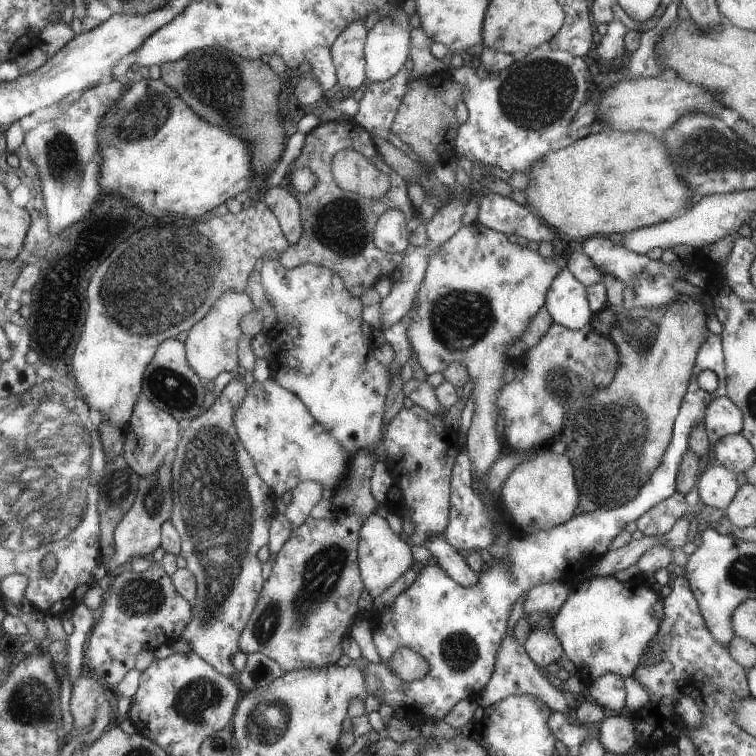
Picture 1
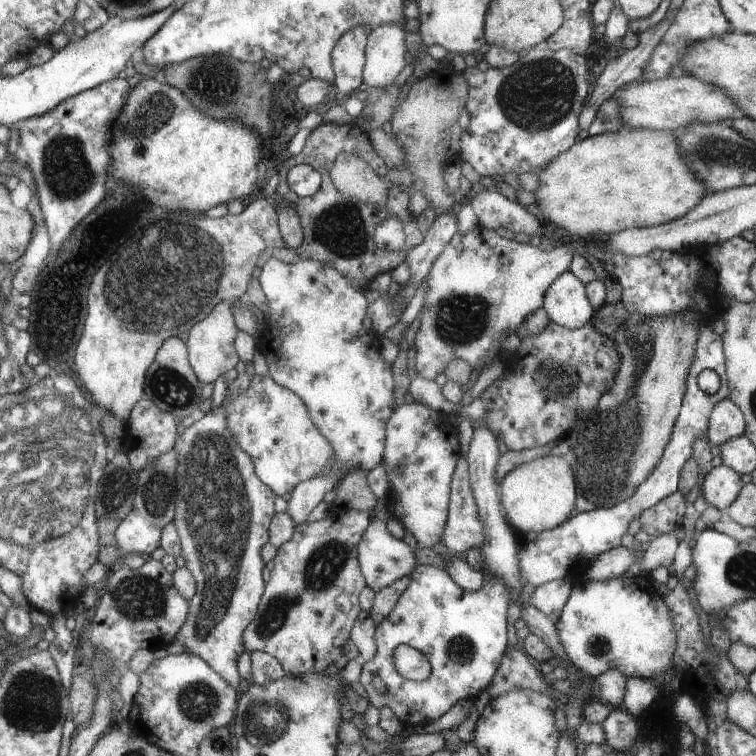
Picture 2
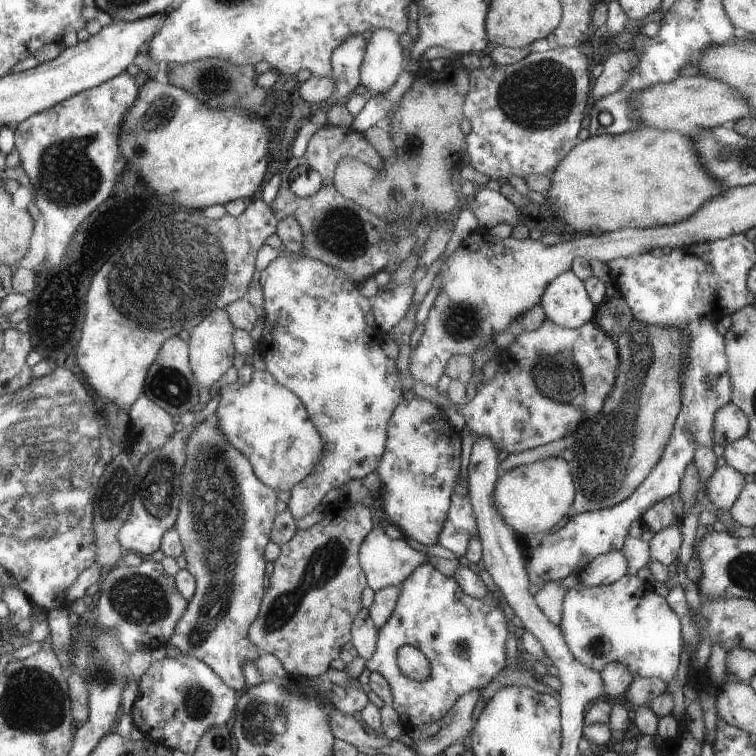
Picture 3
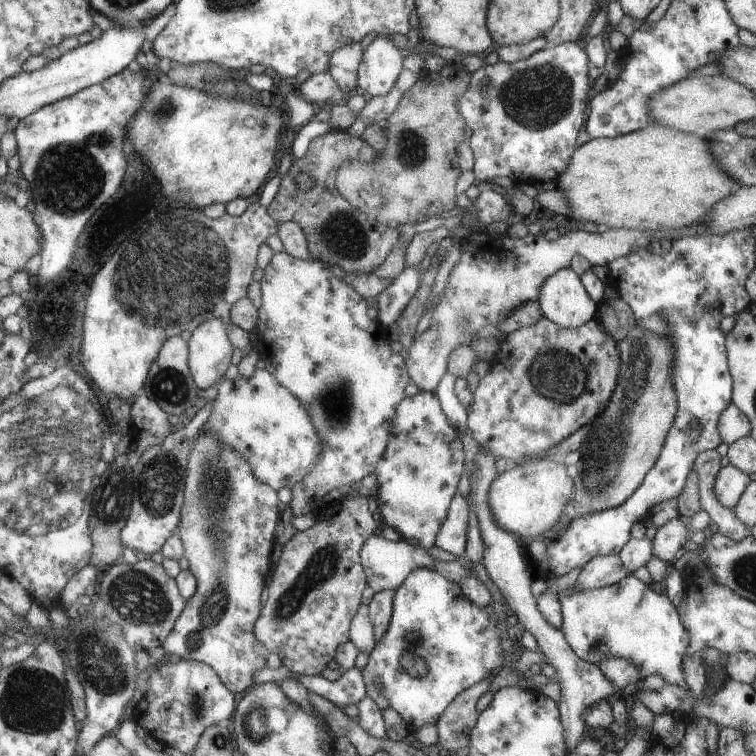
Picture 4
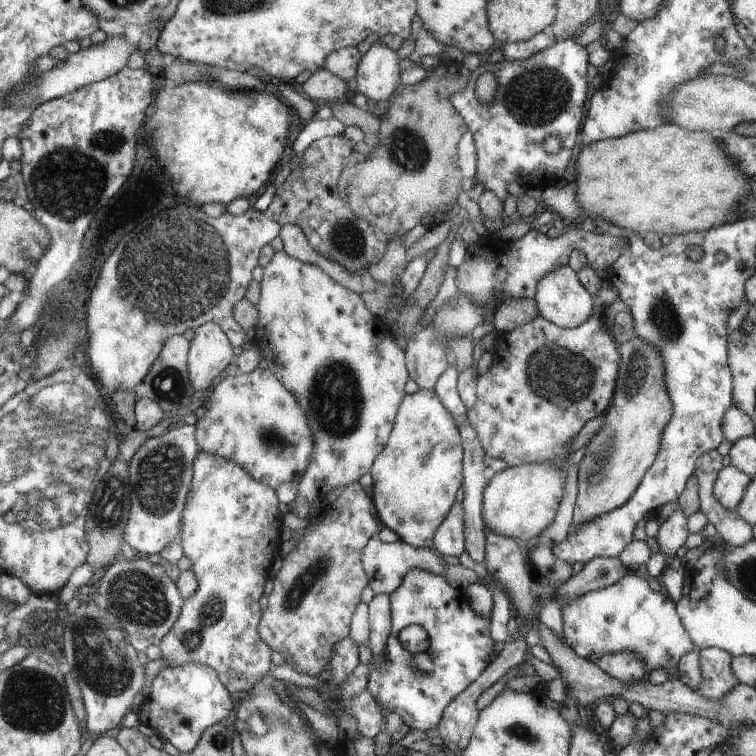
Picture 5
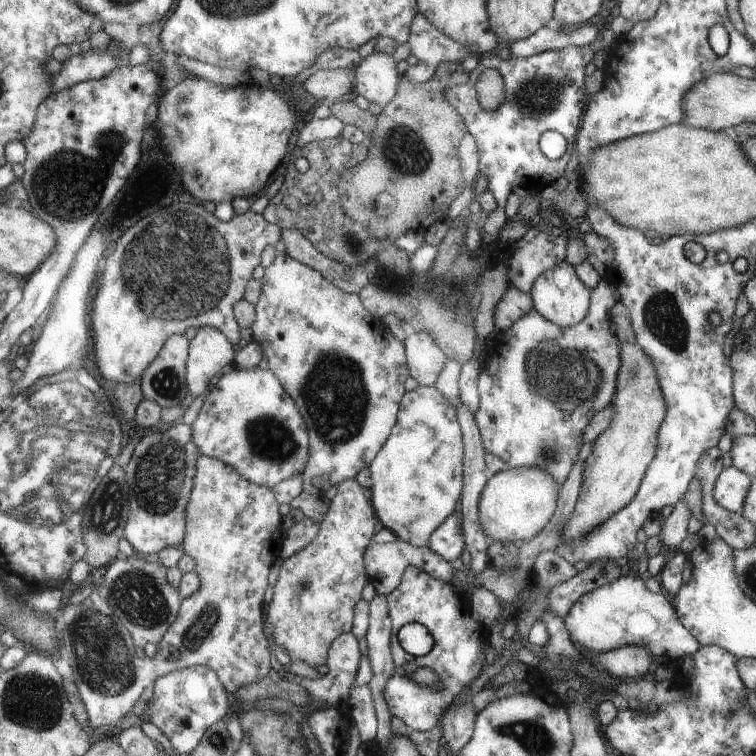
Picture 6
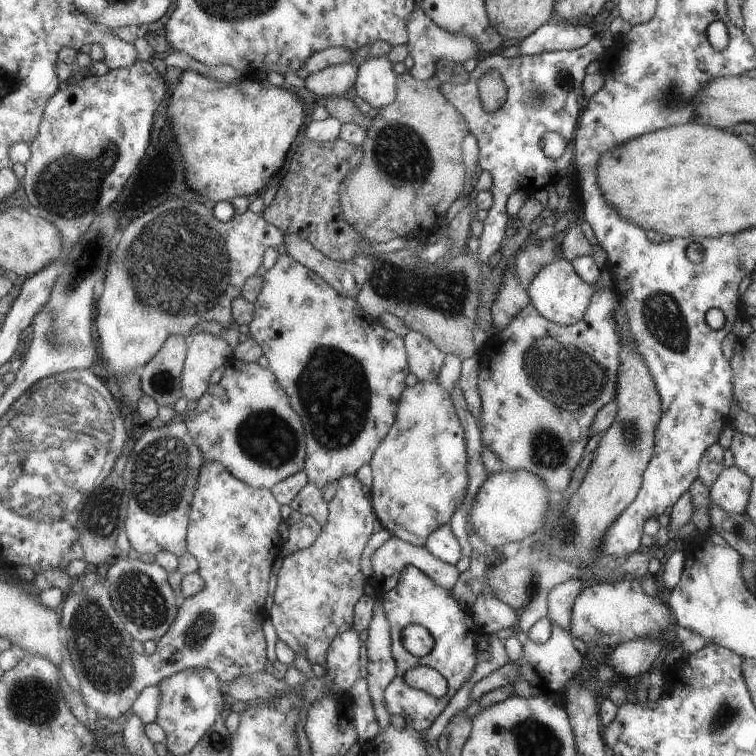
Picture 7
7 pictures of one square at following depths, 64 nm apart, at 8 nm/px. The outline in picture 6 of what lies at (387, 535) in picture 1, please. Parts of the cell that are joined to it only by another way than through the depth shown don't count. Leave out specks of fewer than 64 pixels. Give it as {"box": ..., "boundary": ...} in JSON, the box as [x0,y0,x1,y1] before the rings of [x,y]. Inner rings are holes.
{"box":[365,539,453,595],"boundary":[[[394,539],[391,542],[368,544],[365,555],[365,569],[368,571],[369,584],[375,589],[375,593],[387,595],[391,590],[397,588],[401,574],[407,566],[415,566],[418,570],[429,574],[433,579],[440,579],[441,582],[449,583],[453,580],[453,567],[441,556],[432,552],[428,546],[413,547],[401,540]]]}

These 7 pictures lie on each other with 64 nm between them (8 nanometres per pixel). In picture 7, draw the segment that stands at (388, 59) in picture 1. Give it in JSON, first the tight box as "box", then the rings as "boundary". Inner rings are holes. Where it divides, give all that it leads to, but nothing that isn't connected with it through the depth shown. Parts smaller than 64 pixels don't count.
{"box":[353,55,396,110],"boundary":[[[385,55],[366,58],[357,70],[353,90],[373,109],[379,110],[391,104],[396,98],[395,72],[391,70],[388,58]]]}

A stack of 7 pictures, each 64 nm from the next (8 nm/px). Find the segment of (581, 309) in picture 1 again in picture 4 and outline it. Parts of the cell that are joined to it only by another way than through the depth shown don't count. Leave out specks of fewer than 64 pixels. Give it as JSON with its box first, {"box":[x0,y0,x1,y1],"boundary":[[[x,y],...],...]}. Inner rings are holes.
{"box":[537,267,599,329],"boundary":[[[570,267],[559,269],[543,282],[537,302],[543,317],[566,329],[595,318],[599,307]]]}

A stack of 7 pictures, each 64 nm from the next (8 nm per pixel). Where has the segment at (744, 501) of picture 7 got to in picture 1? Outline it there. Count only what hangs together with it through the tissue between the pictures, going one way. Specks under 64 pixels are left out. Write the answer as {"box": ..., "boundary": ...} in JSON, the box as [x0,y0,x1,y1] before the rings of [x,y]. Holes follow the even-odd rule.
{"box":[696,465,738,510],"boundary":[[[721,465],[703,466],[696,482],[700,502],[714,509],[723,510],[732,501],[738,488],[736,475]]]}

